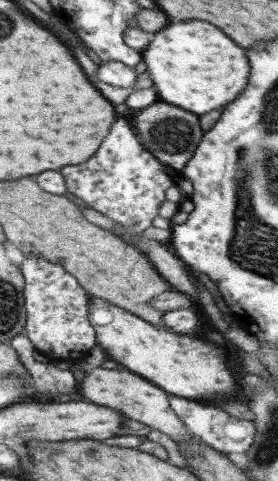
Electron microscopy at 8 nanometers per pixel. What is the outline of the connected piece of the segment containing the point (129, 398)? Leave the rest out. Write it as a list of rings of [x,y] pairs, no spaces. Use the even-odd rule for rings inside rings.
[[[96,368],[84,378],[82,392],[94,404],[116,408],[122,412],[123,416],[138,420],[138,422],[147,424],[152,429],[170,436],[178,445],[191,445],[192,435],[178,418],[178,415],[171,409],[169,395],[136,373],[131,373],[127,369],[104,370],[104,368]]]

